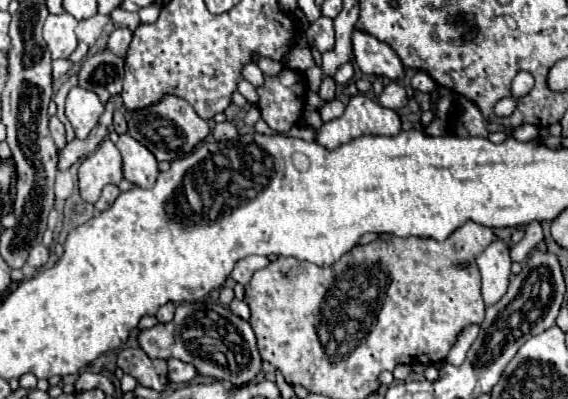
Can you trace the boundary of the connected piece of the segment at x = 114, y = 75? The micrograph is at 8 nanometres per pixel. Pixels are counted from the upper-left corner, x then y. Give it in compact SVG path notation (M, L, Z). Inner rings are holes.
M101 50L87 58L79 70L79 86L93 90L101 102L109 102L113 96L121 94L125 74L125 58L113 52Z

